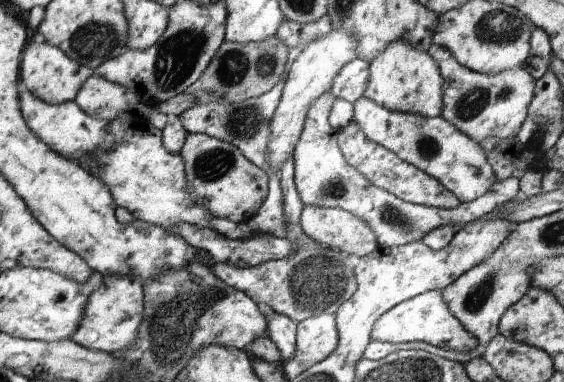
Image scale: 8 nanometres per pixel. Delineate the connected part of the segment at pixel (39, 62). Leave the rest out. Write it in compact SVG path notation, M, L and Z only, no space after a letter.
M32 43L26 47L19 69L19 79L25 88L50 105L71 102L80 91L81 85L94 75L90 68L72 61L59 47L49 43Z

